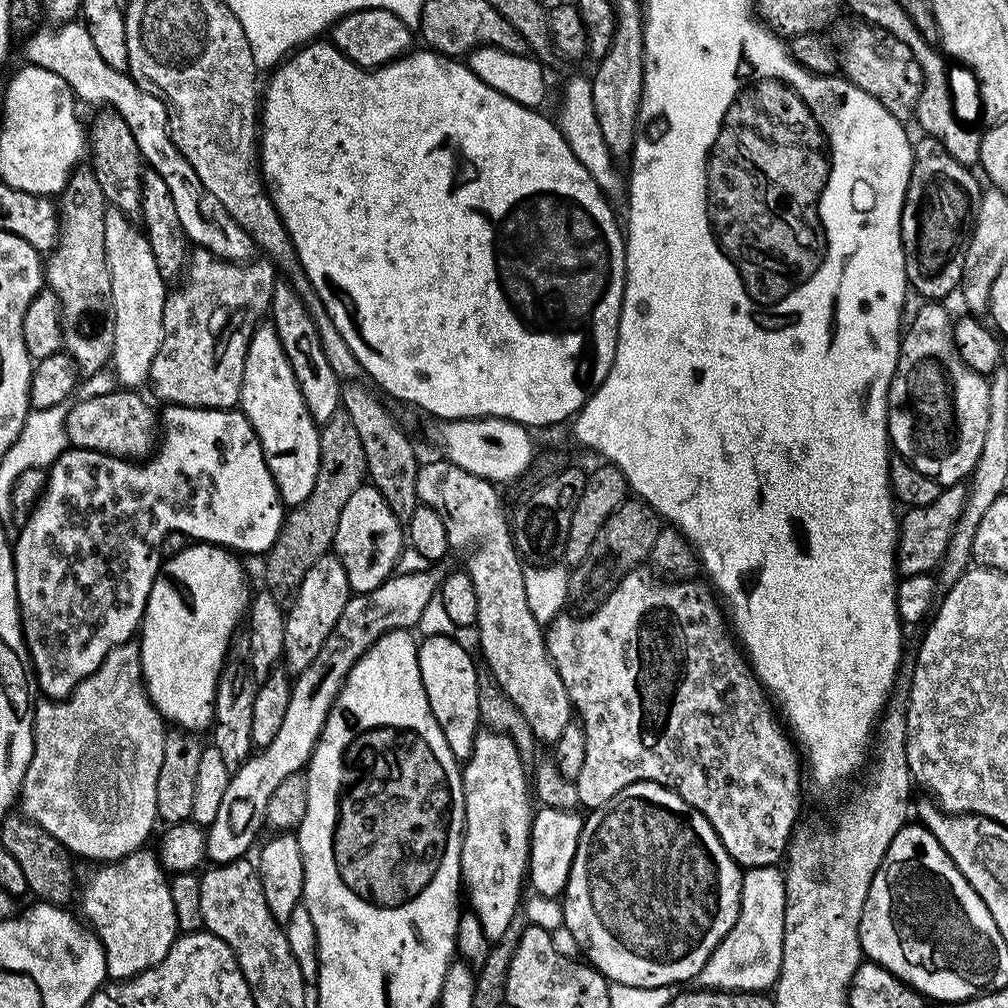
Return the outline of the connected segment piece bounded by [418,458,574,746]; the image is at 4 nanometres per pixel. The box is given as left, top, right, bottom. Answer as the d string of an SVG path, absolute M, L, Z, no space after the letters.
M437 458L427 464L427 462L421 463L418 470L418 498L421 504L430 506L434 510L438 510L438 514L442 514L442 522L446 522L446 534L448 535L449 549L456 550L456 548L472 548L475 544L481 544L484 548L476 548L472 552L472 561L466 564L466 571L470 574L470 578L474 582L474 590L478 594L478 618L474 625L474 632L480 635L480 652L484 655L484 660L488 663L487 671L490 673L496 685L502 689L506 694L506 698L510 698L510 702L514 702L514 706L518 706L518 710L526 722L530 726L533 737L537 741L540 740L548 746L555 745L558 738L562 738L562 730L566 730L566 726L573 723L574 709L570 698L566 694L566 686L562 686L562 678L558 678L558 670L554 666L554 662L548 656L548 645L546 643L545 629L534 620L534 615L530 612L530 602L527 601L526 582L524 581L524 569L526 567L525 561L522 559L519 552L516 551L514 542L512 541L512 534L510 531L510 520L506 515L506 508L504 512L504 506L500 502L500 496L498 493L497 485L493 484L491 480L483 480L478 478L474 474L470 474L470 470L462 470L462 466L457 464L451 464L449 460L443 458Z

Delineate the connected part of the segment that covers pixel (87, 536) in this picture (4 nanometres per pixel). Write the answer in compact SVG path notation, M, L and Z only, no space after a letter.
M177 404L165 407L159 417L158 424L162 435L154 451L143 462L129 460L123 456L108 456L105 452L91 452L85 448L69 447L47 469L48 484L40 496L28 520L19 529L20 537L15 537L14 566L16 567L16 597L20 607L20 628L24 631L24 645L28 647L28 658L31 671L34 673L34 684L41 688L49 700L64 700L77 688L85 678L94 674L98 666L118 646L129 643L137 635L144 618L146 602L150 598L150 590L156 577L162 572L160 547L171 532L181 532L189 541L205 544L218 544L233 553L249 552L259 557L267 554L278 538L280 528L286 515L285 505L280 502L280 495L274 486L274 478L266 466L266 458L250 422L244 413L227 408L183 408Z

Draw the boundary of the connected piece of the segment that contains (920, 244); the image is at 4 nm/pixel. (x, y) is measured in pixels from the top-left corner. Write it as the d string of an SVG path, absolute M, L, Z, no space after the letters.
M921 135L919 139L920 141L915 141L912 150L912 169L900 215L900 237L904 243L904 265L908 283L914 289L915 295L917 292L924 296L920 298L925 301L940 302L945 299L943 296L959 289L960 280L964 277L964 252L972 241L982 186L965 165L954 162L954 158L946 154L946 146L942 146L942 142L938 142L933 136Z

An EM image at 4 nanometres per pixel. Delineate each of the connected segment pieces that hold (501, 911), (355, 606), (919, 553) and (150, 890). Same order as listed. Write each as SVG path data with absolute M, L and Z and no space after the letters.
M481 730L474 738L474 750L470 758L463 761L464 778L464 841L460 851L460 879L470 911L478 914L482 930L490 941L502 938L506 926L518 915L522 904L520 891L526 888L528 874L528 847L532 837L534 796L530 791L530 776L524 773L525 757L517 750L508 736L491 730Z
M430 566L425 572L418 574L393 574L388 577L386 582L382 582L382 586L378 586L378 590L357 592L348 597L346 610L342 610L342 615L338 618L338 623L334 625L334 630L330 630L330 638L326 638L326 642L322 645L322 650L318 650L314 662L310 662L310 666L306 666L306 670L299 672L292 680L290 706L286 706L286 714L282 718L282 727L278 730L278 734L274 734L270 746L259 749L237 772L232 773L230 786L226 786L226 795L218 805L218 814L215 816L214 822L207 825L206 828L204 855L209 861L212 860L213 865L229 864L235 860L243 860L249 855L248 851L251 850L252 843L254 843L254 848L257 841L261 839L260 828L262 830L265 827L267 806L271 794L285 778L303 773L307 769L308 759L316 749L316 743L322 734L322 726L326 722L330 710L335 706L340 688L344 685L344 679L350 674L354 662L358 662L358 658L362 658L362 654L366 654L366 650L370 650L370 646L374 646L374 642L378 642L380 636L385 636L386 633L399 628L412 630L417 627L422 610L428 605L430 598L437 596L440 584L444 581L445 573L439 572L436 568L439 567Z
M967 483L949 484L941 487L940 497L930 506L908 508L899 517L898 535L896 537L896 567L901 577L932 574L944 563L944 555L950 546L954 526L968 501Z
M148 851L131 852L129 856L123 856L120 860L104 862L93 867L96 869L89 874L85 884L83 881L82 895L78 900L78 904L80 902L84 907L83 919L100 940L109 977L116 982L129 980L131 976L150 970L158 962L162 962L178 935L174 901L170 898L169 877L160 865L159 855L155 851Z

